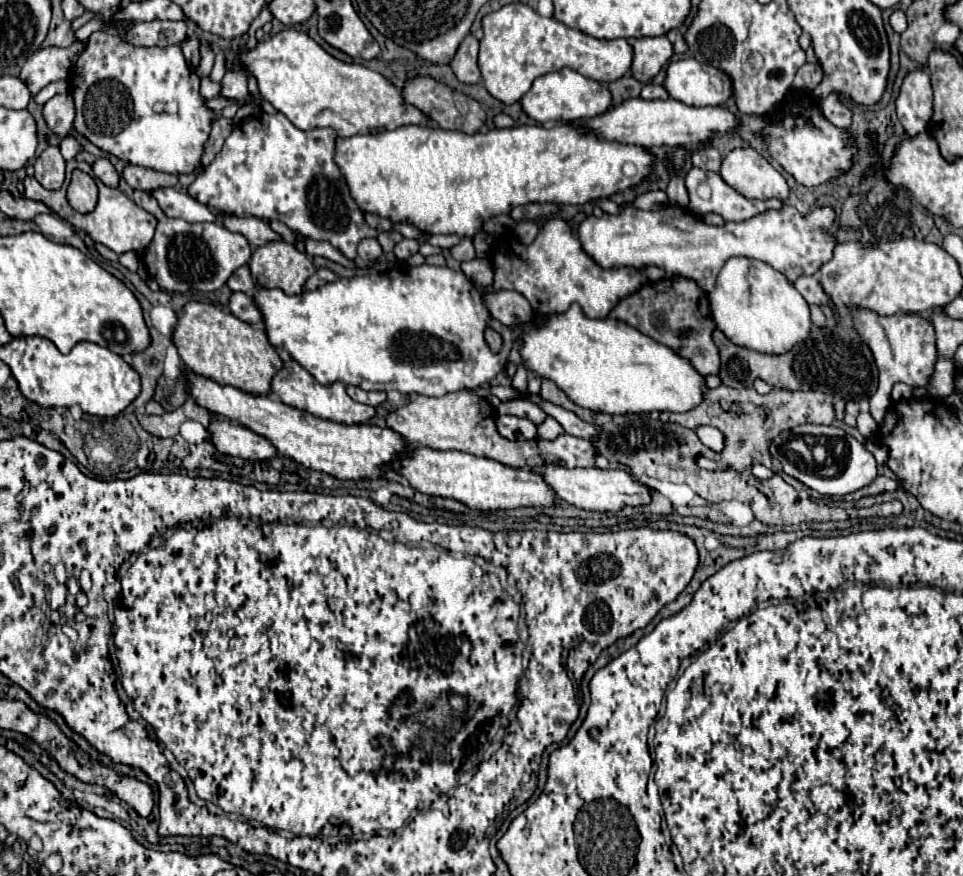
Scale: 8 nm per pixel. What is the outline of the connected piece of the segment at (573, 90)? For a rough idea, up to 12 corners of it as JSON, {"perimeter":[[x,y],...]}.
{"perimeter":[[564,67],[520,99],[538,123],[570,123],[612,105],[602,83]]}

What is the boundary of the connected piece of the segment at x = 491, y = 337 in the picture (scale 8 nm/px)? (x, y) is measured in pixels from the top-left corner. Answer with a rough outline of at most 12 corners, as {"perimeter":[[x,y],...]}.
{"perimeter":[[494,329],[484,331],[488,347],[498,353],[502,347],[502,337]]}

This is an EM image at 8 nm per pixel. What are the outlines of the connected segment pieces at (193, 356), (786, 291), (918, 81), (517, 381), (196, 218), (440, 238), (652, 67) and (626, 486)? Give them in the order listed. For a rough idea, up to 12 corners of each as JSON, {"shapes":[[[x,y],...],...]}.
{"shapes":[[[186,303],[172,341],[192,373],[266,395],[282,359],[262,329]],[[728,259],[708,301],[716,327],[758,353],[812,329],[804,297],[756,259]],[[926,71],[908,73],[896,111],[910,137],[928,127],[932,85]],[[524,365],[512,377],[512,387],[528,393],[528,371]],[[156,189],[160,209],[188,223],[214,223],[218,217],[178,189]],[[432,235],[430,245],[450,249],[462,241],[460,235]],[[666,35],[636,39],[632,75],[646,83],[670,61]],[[544,465],[556,495],[590,511],[648,505],[652,489],[622,469]]]}

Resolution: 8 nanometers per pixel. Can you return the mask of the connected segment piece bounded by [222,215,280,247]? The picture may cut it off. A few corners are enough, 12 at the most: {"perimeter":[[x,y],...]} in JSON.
{"perimeter":[[224,215],[226,229],[240,233],[252,247],[280,241],[258,217]]}

